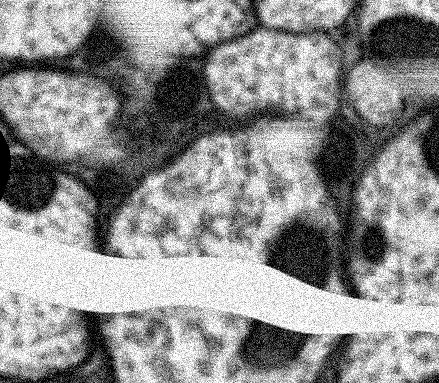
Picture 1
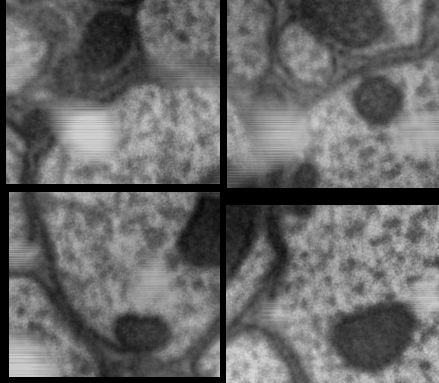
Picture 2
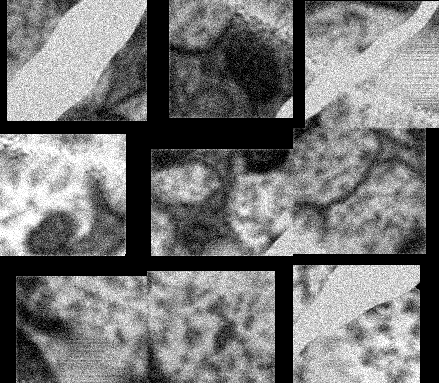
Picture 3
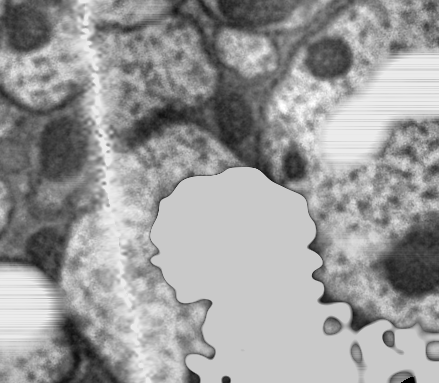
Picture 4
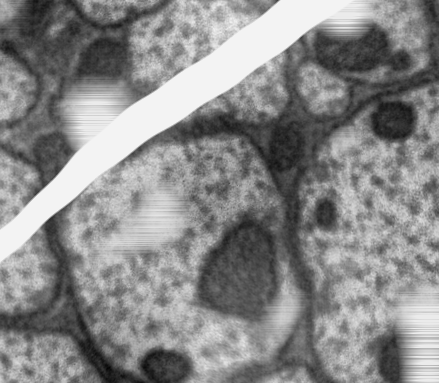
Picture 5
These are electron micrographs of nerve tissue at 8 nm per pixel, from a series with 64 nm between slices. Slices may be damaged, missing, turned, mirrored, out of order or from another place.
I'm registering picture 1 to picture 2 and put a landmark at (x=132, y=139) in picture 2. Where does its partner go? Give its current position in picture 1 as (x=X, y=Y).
(x=203, y=197)

